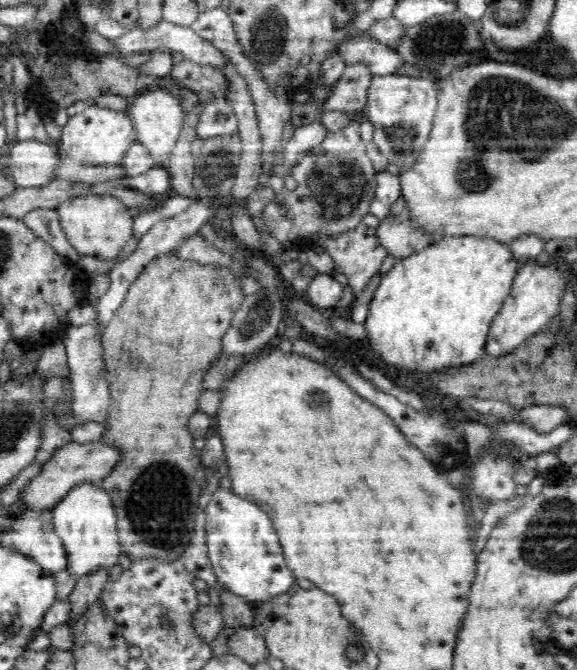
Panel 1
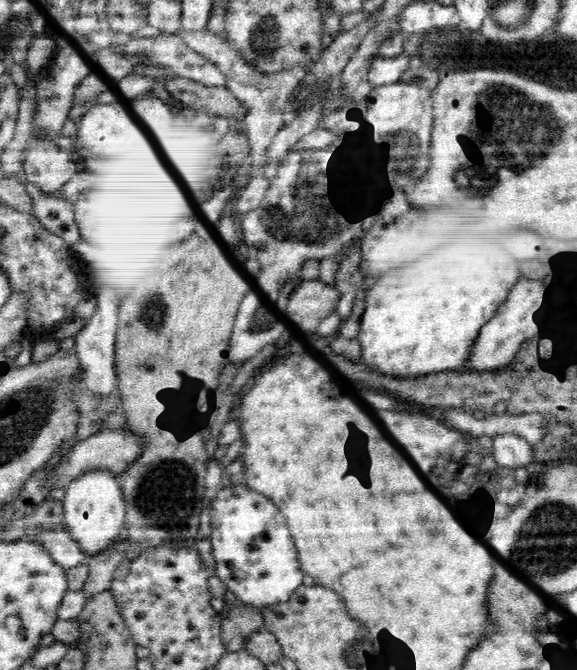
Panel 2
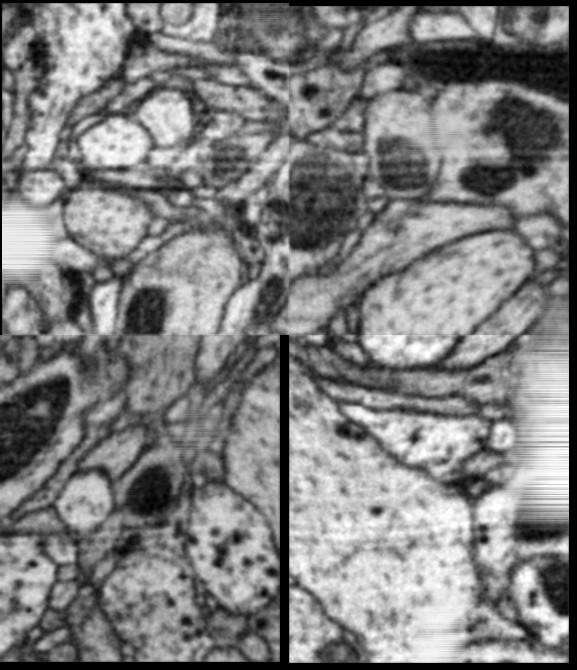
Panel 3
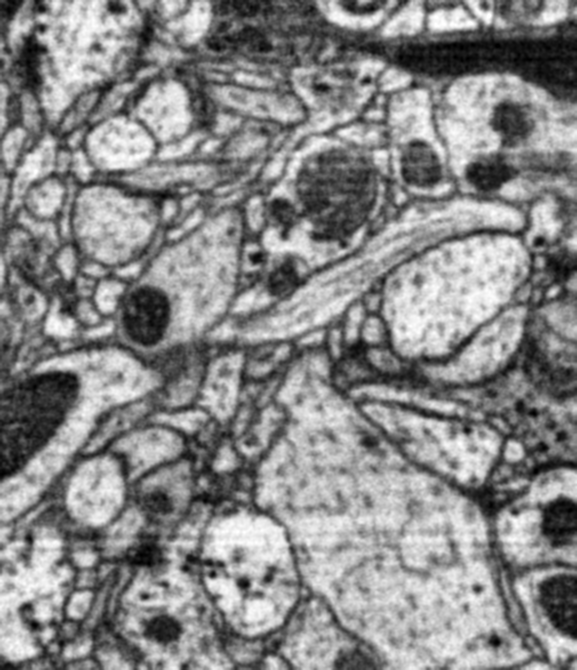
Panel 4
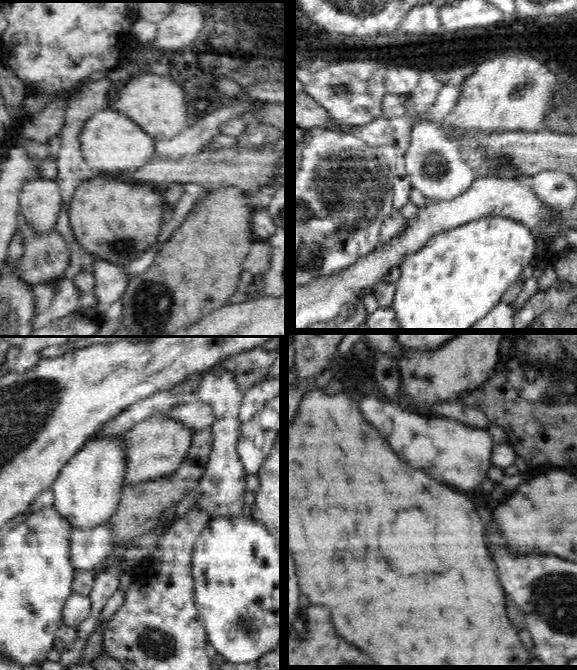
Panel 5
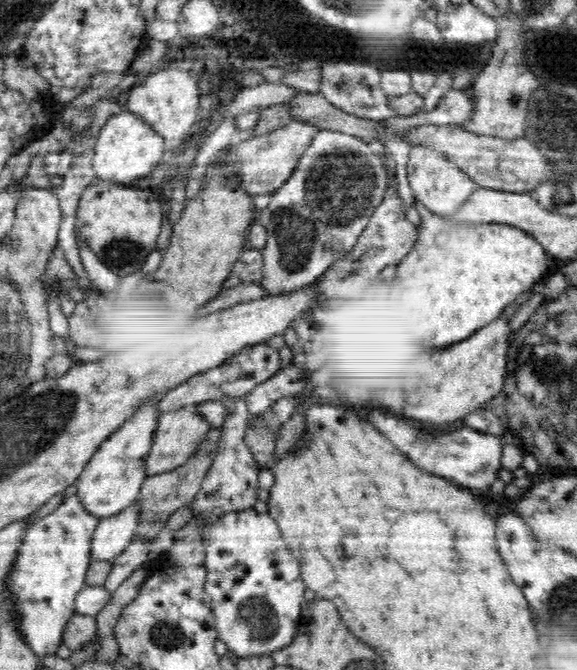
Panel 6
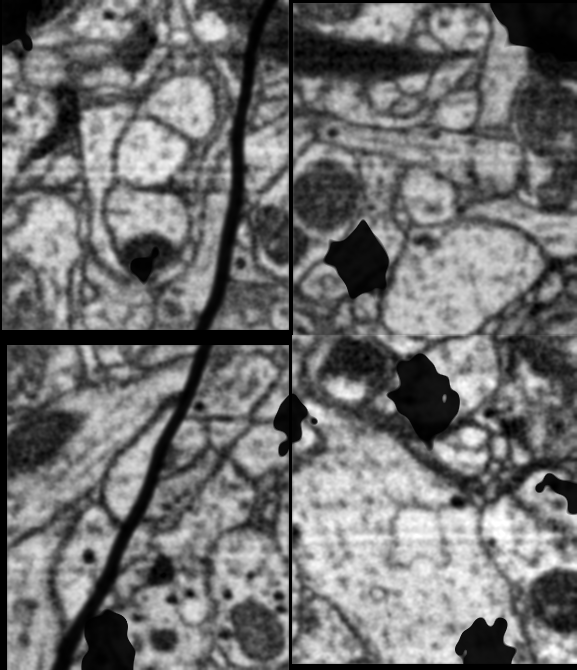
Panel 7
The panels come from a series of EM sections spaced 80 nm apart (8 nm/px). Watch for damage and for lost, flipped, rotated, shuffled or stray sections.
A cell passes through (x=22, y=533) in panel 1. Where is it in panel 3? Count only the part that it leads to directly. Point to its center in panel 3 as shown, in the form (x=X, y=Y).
(x=59, y=546)

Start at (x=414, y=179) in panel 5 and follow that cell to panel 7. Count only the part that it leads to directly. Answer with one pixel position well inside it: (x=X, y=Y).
(x=429, y=198)

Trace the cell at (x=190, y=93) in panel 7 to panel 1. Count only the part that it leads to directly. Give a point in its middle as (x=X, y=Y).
(x=159, y=117)

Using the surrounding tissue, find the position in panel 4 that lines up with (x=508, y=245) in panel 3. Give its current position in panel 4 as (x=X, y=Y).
(x=503, y=248)

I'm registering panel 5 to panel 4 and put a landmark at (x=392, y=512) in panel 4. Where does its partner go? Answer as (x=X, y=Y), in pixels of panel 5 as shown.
(x=384, y=509)

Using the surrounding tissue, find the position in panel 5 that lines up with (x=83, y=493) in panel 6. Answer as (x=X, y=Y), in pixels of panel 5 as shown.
(x=64, y=496)

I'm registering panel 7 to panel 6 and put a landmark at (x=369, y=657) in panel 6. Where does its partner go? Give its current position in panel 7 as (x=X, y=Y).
(x=364, y=653)

